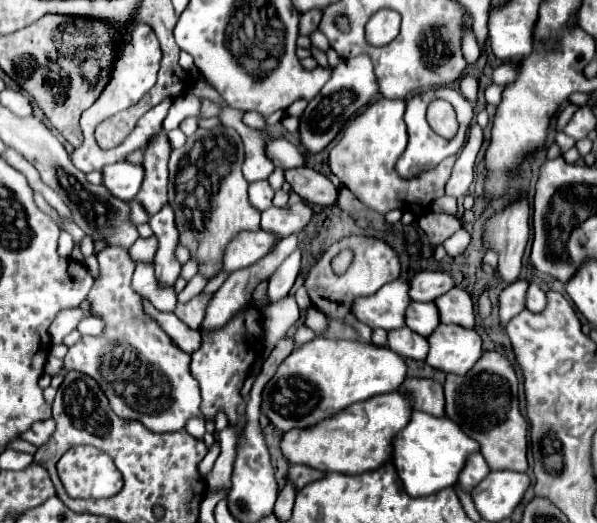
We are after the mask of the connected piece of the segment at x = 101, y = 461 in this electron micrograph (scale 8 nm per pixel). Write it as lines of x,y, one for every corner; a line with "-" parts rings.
78,445
68,449
62,459
70,459
70,471
78,473
78,469
84,469
82,463
88,467
88,485
82,491
82,497
112,497
122,489
122,473
118,473
114,461
110,455
96,447

